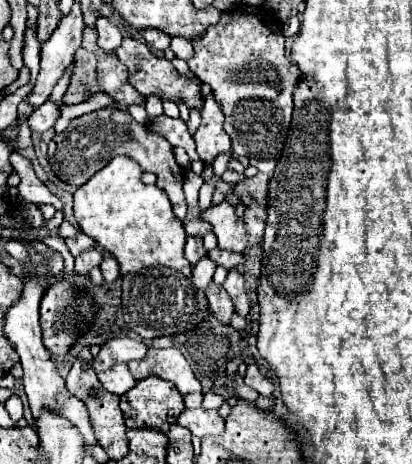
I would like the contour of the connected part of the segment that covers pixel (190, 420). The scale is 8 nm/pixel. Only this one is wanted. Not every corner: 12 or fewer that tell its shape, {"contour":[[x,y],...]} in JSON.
{"contour":[[184,409],[178,425],[196,437],[220,435],[218,411]]}

